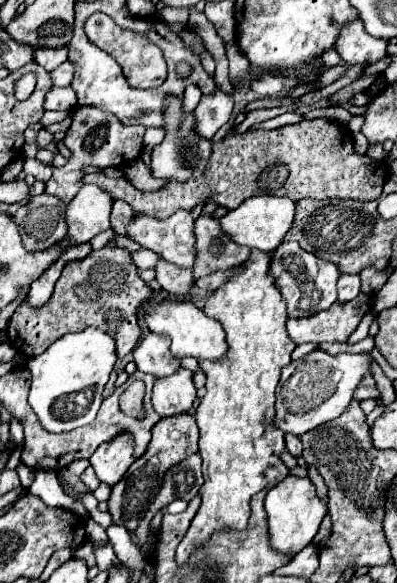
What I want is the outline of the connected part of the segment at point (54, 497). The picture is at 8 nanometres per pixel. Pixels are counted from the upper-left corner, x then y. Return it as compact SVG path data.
M35 470L35 480L29 486L29 492L39 496L47 506L53 508L65 508L69 512L75 512L83 518L89 518L87 508L79 500L71 500L61 492L61 486L55 478L55 470Z

